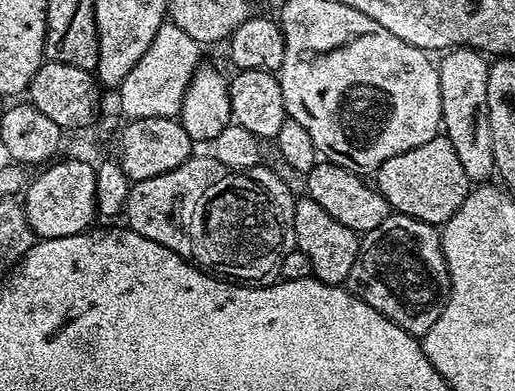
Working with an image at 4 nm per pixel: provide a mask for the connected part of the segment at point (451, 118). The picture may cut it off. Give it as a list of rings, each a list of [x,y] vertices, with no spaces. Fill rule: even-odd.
[[[455,47],[441,54],[442,61],[437,62],[440,79],[440,95],[442,96],[442,129],[444,135],[452,143],[460,164],[464,167],[464,175],[468,175],[471,183],[486,183],[495,176],[492,159],[492,131],[488,127],[488,71],[490,61],[477,49]]]

